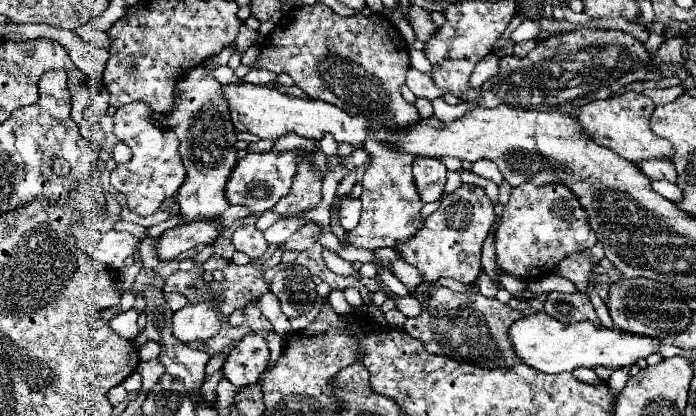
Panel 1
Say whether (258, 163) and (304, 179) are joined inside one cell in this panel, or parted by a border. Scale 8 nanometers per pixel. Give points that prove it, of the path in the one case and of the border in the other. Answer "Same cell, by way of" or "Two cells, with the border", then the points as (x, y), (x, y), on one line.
Two cells, with the border (279, 200), (291, 191), (292, 181), (296, 174), (296, 165), (301, 158), (312, 160), (314, 167), (317, 167), (318, 171), (323, 174)

